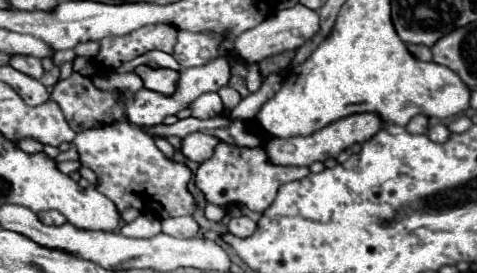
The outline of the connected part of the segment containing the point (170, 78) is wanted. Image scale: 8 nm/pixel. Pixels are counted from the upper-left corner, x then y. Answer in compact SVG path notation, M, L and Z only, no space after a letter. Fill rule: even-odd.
M138 65L134 69L134 73L142 79L144 83L144 89L150 89L150 91L158 91L162 95L172 95L174 93L174 87L178 87L178 71L174 69L152 69L148 65Z

